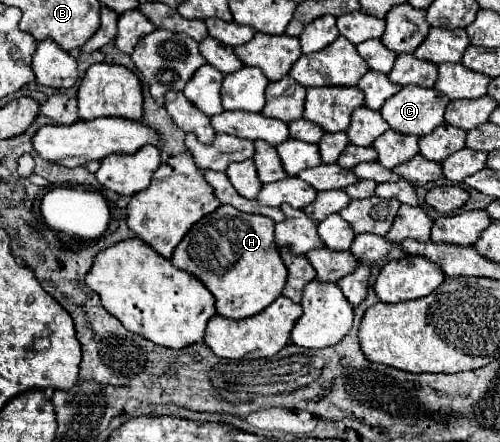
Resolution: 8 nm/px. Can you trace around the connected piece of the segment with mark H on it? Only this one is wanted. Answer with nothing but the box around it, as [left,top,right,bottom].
[172,205,286,319]

